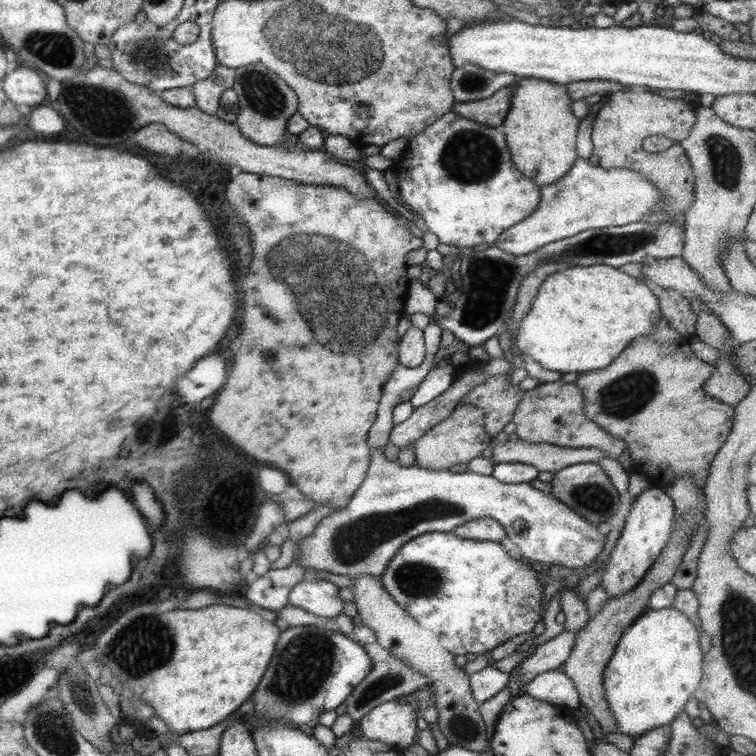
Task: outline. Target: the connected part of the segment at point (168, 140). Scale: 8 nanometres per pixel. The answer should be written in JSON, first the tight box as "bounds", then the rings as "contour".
{"bounds":[133,123,183,156],"contour":[[[152,123],[137,130],[133,138],[142,148],[156,152],[156,154],[166,154],[166,156],[178,156],[181,154],[183,140],[167,129],[162,123]]]}

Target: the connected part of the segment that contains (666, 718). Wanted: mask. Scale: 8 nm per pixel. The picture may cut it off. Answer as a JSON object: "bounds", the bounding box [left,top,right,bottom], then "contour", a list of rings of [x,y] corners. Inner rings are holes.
{"bounds":[604,606,704,739],"contour":[[[672,606],[640,615],[623,632],[604,673],[605,697],[615,716],[617,732],[636,739],[649,730],[669,725],[685,710],[686,703],[699,687],[704,655],[700,647],[700,632],[687,614]]]}

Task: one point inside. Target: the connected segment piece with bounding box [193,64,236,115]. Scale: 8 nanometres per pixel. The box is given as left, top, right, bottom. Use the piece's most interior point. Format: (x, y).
(208, 92)

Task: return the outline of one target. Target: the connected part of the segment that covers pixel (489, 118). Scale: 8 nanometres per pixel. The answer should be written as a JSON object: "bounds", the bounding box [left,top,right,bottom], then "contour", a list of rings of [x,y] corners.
{"bounds":[452,86,513,129],"contour":[[[513,86],[500,88],[492,96],[472,102],[455,102],[452,111],[474,122],[501,129],[510,108]]]}

